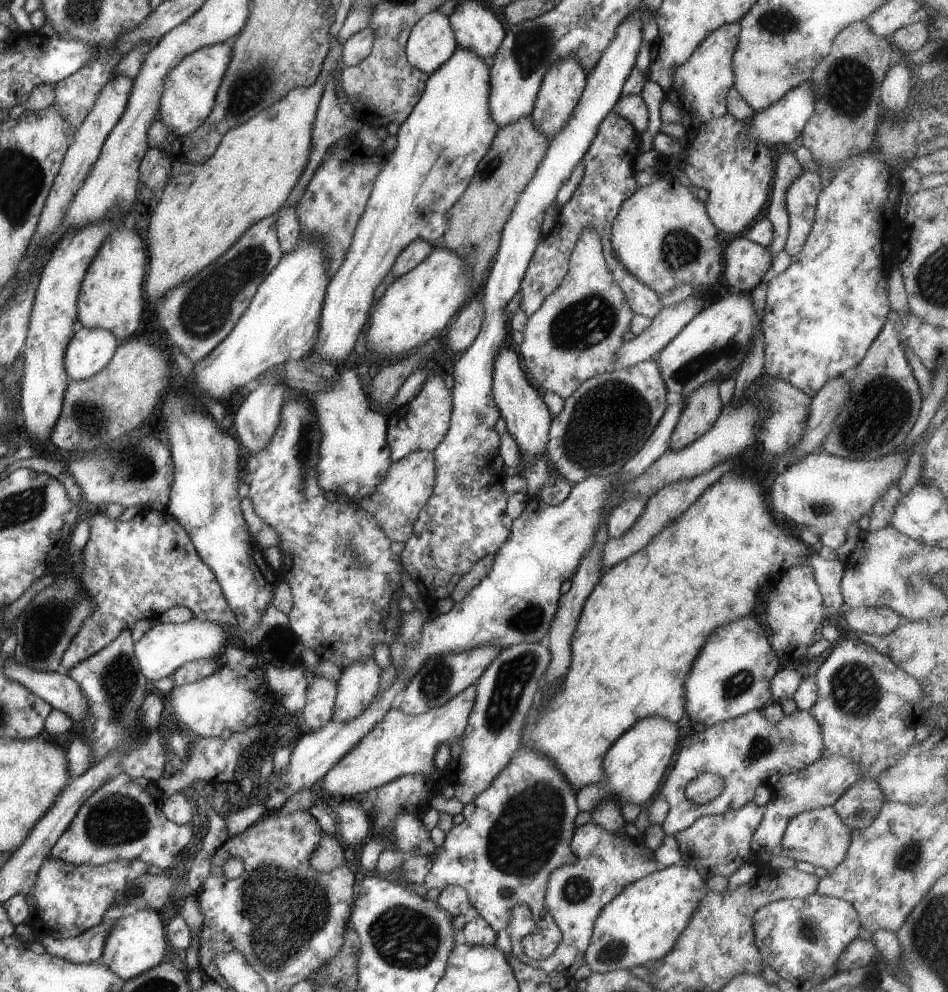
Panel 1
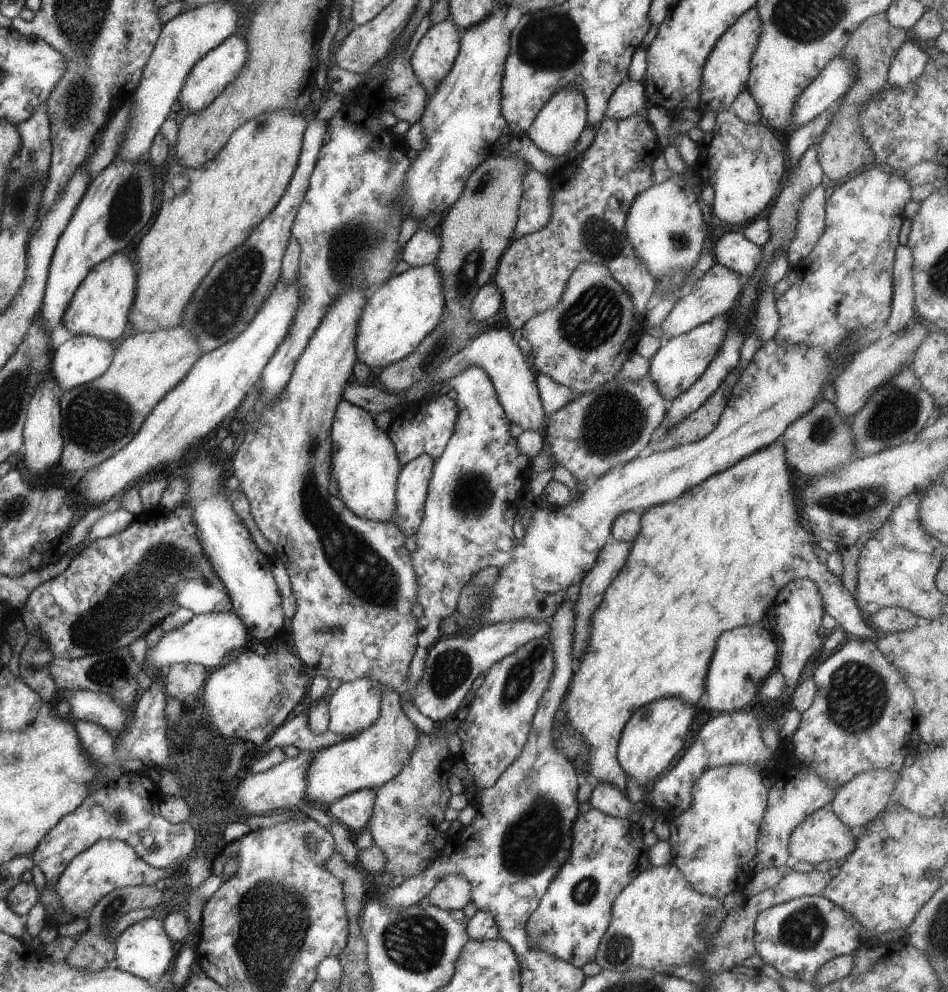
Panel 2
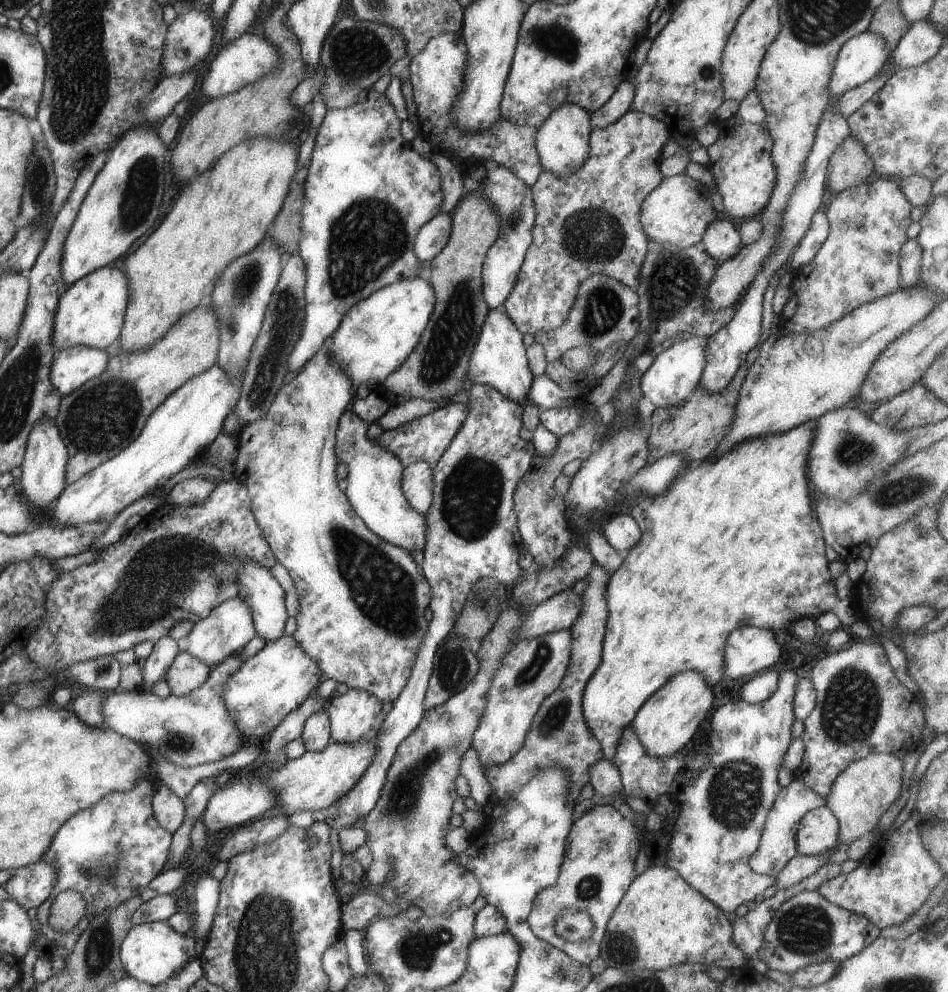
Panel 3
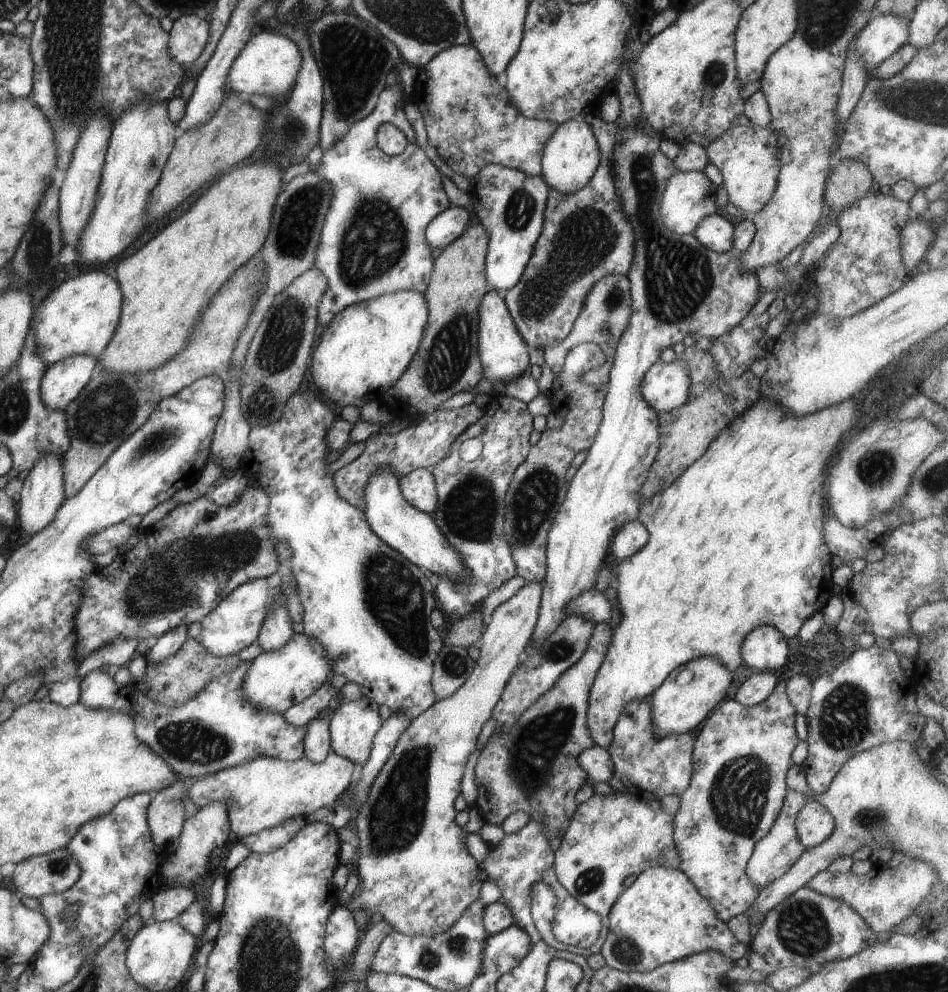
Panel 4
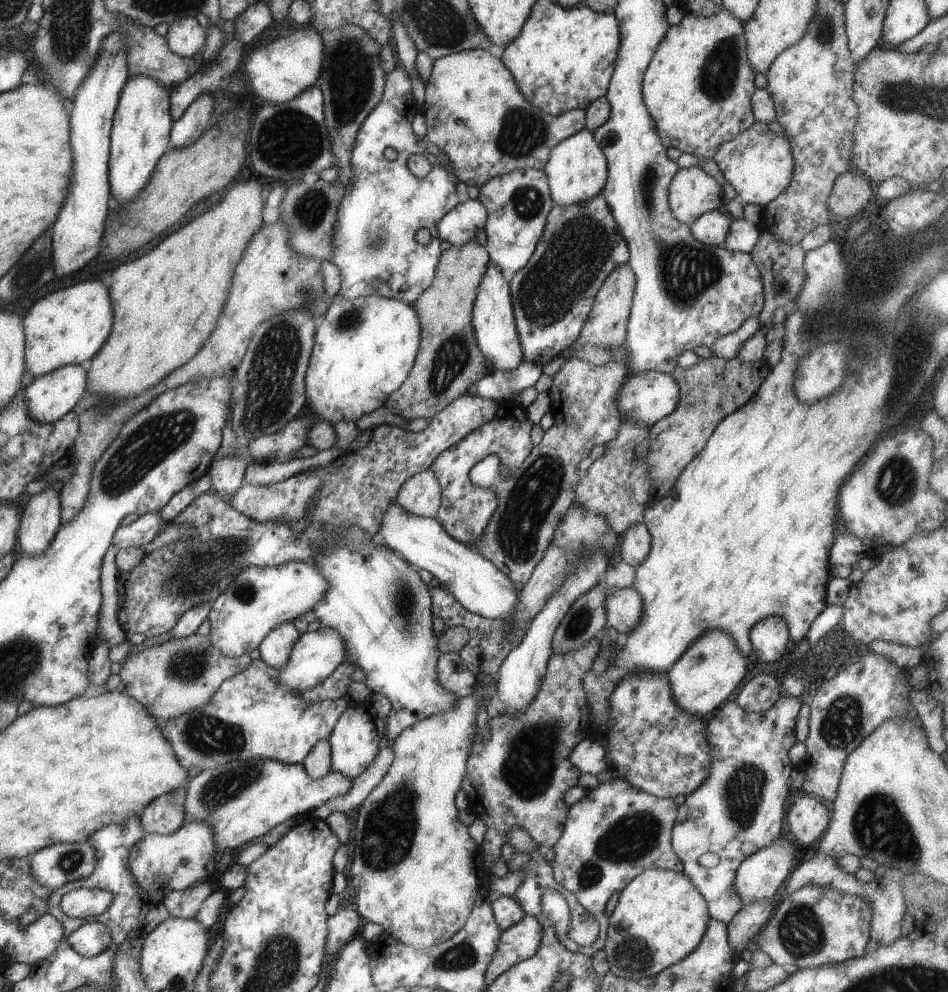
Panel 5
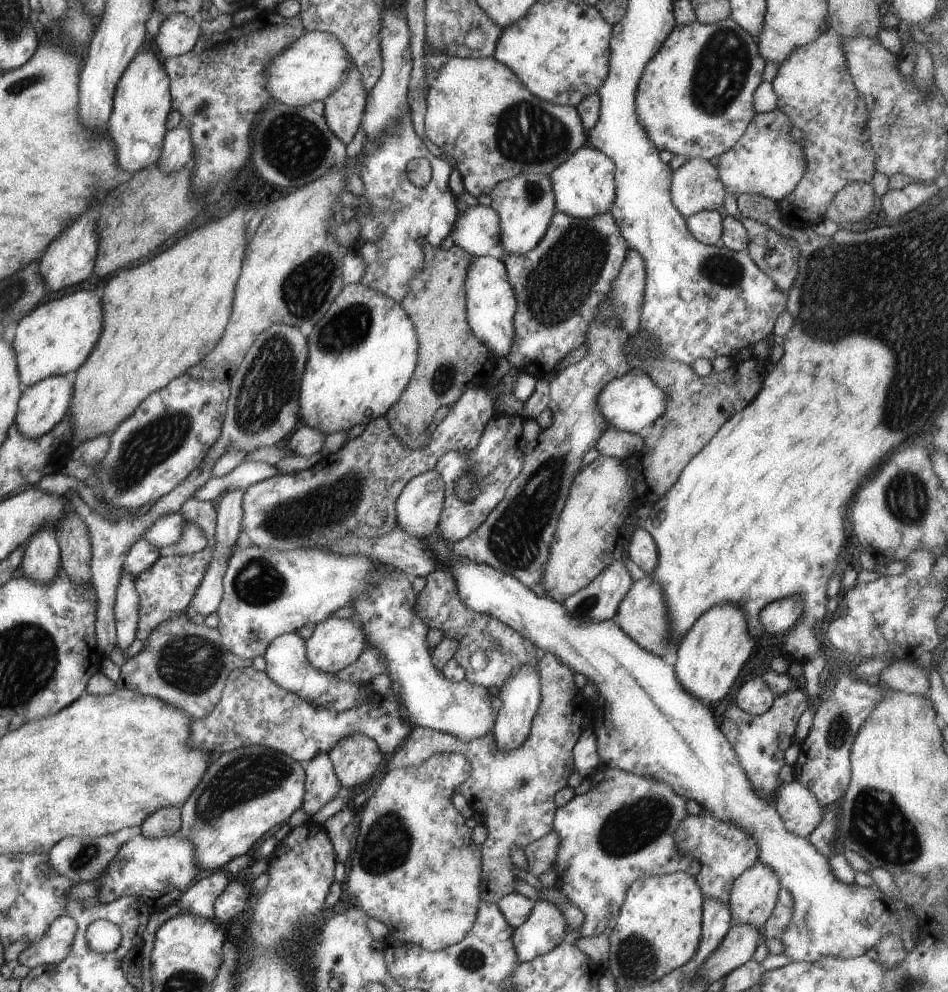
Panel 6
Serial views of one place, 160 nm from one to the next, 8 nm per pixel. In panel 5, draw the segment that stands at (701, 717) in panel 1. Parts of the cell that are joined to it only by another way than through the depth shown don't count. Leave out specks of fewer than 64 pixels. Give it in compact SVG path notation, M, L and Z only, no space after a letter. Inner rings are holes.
M777 616L763 618L750 630L749 638L758 658L764 662L776 662L786 654L790 640L787 622Z

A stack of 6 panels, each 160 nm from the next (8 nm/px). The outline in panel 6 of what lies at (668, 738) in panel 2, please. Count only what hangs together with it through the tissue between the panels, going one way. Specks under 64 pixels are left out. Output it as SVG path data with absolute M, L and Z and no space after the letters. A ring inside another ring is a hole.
M720 603L704 611L677 644L677 677L684 688L705 705L722 700L736 682L744 662L759 640L749 631L745 612L736 603Z

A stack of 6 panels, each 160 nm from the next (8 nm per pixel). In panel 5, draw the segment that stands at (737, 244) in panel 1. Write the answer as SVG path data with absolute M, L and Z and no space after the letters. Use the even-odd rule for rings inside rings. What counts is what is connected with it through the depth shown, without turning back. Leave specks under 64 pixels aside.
M714 210L702 214L689 228L694 238L703 245L722 247L732 222L733 220L727 213Z

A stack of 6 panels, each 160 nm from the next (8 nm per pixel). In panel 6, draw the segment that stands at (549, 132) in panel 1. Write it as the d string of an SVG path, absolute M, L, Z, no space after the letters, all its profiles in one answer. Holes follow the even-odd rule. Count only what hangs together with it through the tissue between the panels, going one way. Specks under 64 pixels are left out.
M589 144L579 148L549 174L553 182L555 209L577 219L591 219L607 213L616 198L614 171L614 162L603 152Z

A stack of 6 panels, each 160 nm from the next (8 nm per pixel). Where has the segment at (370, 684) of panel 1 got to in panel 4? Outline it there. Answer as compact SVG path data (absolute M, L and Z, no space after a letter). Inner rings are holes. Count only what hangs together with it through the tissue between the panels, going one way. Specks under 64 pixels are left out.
M363 696L355 701L346 702L346 704L342 704L330 712L327 721L331 734L332 752L352 761L358 767L368 762L374 737L383 723L379 708L380 705L377 702Z

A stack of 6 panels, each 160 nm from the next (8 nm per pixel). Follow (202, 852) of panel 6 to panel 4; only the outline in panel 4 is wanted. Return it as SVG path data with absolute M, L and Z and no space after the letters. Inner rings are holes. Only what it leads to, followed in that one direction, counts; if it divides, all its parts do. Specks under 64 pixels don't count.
M331 752L321 763L313 763L306 758L286 762L272 757L258 757L243 765L226 767L220 772L195 780L187 790L187 798L200 809L213 802L224 803L228 809L231 839L237 841L259 833L261 830L280 826L281 822L286 822L291 818L297 816L306 818L319 808L334 805L340 793L346 790L346 787L353 781L353 775L357 770L358 766L352 761L334 752Z

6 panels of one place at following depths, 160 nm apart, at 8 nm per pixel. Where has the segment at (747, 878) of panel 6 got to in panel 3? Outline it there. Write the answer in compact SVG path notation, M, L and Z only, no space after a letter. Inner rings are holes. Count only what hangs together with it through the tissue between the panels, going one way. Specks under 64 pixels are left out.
M796 777L789 786L782 787L775 803L771 808L763 826L763 833L756 849L756 852L750 857L750 868L758 874L768 874L774 876L780 874L780 871L795 857L797 852L796 833L800 819L812 809L826 805L826 799L814 790L805 786L804 781Z

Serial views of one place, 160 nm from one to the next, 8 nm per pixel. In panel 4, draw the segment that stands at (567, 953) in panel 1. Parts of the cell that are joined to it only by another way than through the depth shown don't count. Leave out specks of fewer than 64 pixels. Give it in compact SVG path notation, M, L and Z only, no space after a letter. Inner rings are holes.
M613 792L606 796L594 793L586 802L579 803L572 815L570 824L561 837L560 847L555 852L555 873L557 879L564 885L568 892L576 897L587 909L593 910L601 916L602 932L598 940L589 949L580 949L561 943L553 933L553 920L557 913L557 896L551 886L538 883L533 886L531 896L531 913L535 927L546 941L548 946L557 951L574 953L586 958L592 954L600 953L609 931L609 912L620 893L624 890L623 882L632 876L639 875L646 868L660 866L664 860L664 848L670 848L670 854L666 856L666 866L669 869L678 869L681 861L679 852L674 848L672 840L672 816L664 811L660 800L644 797L643 795Z

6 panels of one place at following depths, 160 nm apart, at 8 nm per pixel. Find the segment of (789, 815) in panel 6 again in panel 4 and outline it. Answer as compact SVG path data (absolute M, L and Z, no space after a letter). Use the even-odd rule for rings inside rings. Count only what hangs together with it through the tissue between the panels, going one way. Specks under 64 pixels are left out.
M808 800L798 811L795 822L798 838L806 849L812 849L824 842L832 834L834 825L828 809L814 800Z

